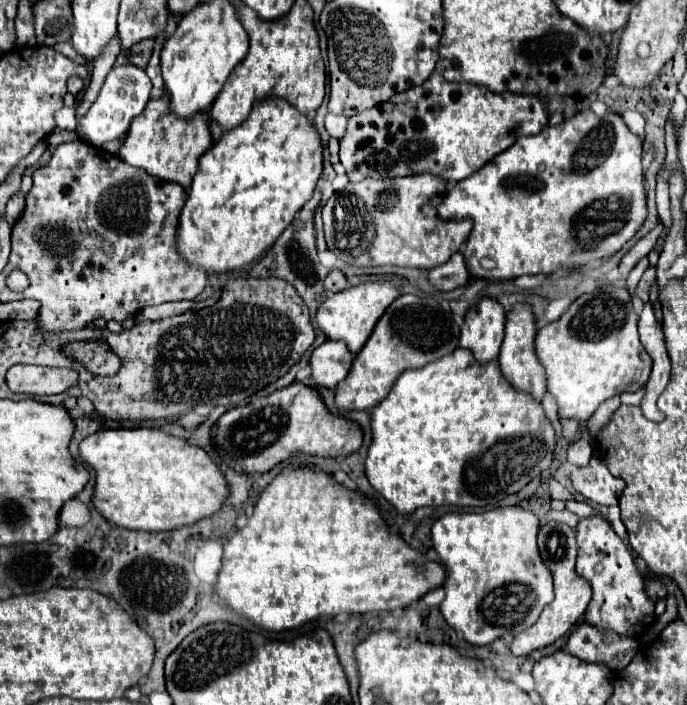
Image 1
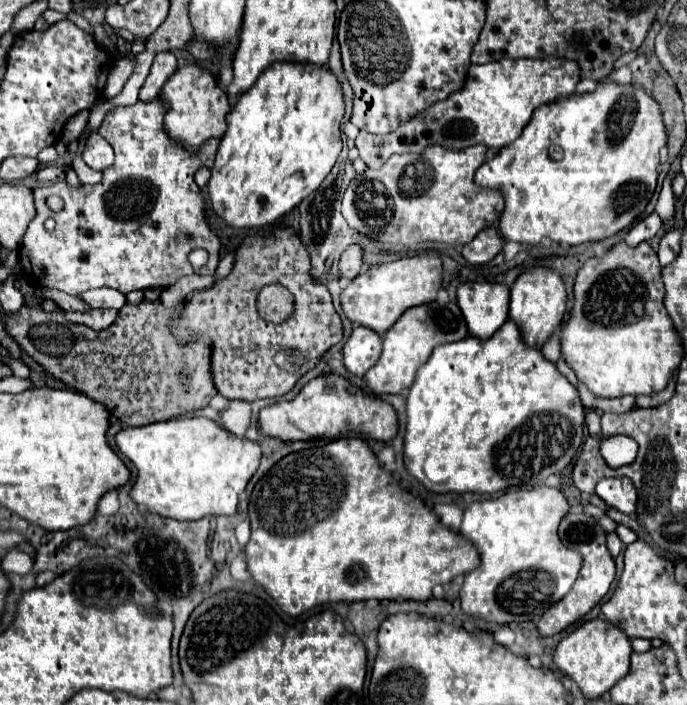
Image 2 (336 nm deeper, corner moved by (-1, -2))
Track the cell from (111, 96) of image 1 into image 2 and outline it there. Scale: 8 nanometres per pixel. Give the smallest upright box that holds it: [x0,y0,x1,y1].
[83,131,113,171]

